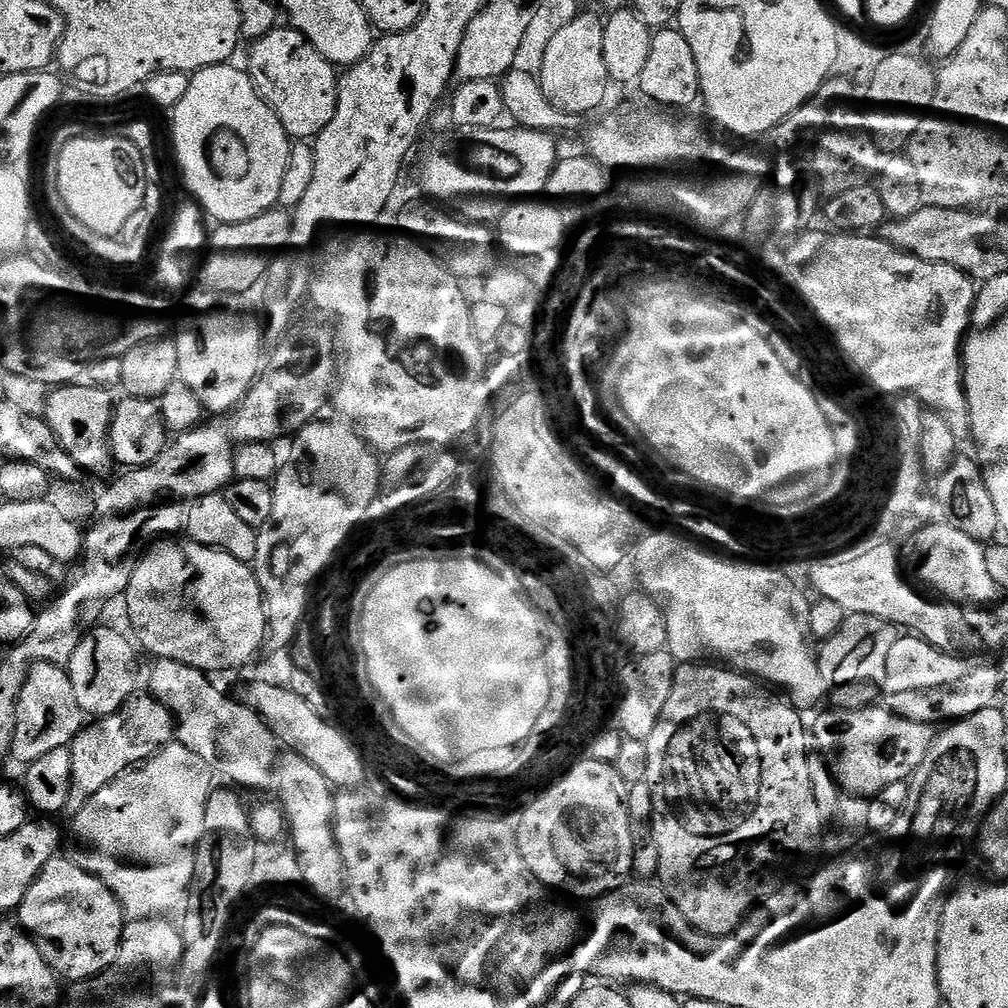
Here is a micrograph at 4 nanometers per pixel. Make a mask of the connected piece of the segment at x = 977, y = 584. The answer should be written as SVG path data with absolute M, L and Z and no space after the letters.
M933 522L903 541L902 564L909 573L912 571L917 576L915 579L921 585L933 588L930 589L933 593L951 603L961 606L995 605L1001 599L1002 589L998 582L994 582L994 577L986 567L984 549L985 545L981 541L970 538L970 534L962 534L958 526L947 522Z

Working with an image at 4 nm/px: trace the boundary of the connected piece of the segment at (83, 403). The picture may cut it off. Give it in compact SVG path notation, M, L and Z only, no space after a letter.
M73 382L49 391L43 417L48 421L50 430L54 430L66 454L78 462L81 473L104 476L114 468L112 446L108 443L114 411L112 396L109 389L98 388L91 382Z

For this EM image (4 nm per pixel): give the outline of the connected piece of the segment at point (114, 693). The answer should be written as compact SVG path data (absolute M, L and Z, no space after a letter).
M93 627L89 631L66 665L68 676L74 682L74 695L78 698L78 706L82 706L82 710L92 718L114 714L123 704L129 703L137 691L137 649L133 641L128 641L122 633L115 632L112 628L100 627Z

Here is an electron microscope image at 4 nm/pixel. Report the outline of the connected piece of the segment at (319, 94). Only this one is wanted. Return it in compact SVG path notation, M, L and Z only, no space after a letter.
M277 26L270 34L266 34L261 40L255 41L248 52L248 64L246 71L251 76L258 94L274 110L278 122L286 130L286 134L296 142L308 142L315 138L322 130L326 130L330 118L334 118L334 110L338 106L338 79L337 65L331 64L312 43L300 33L297 28L291 26Z

